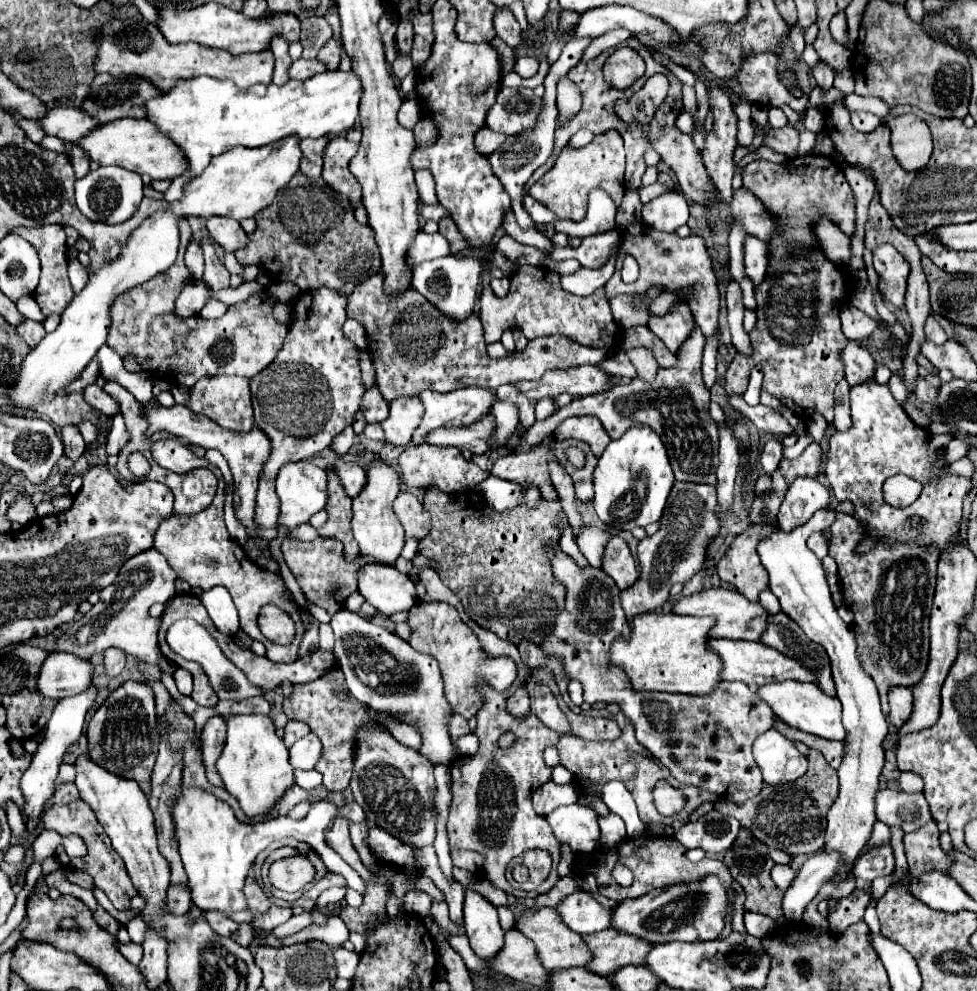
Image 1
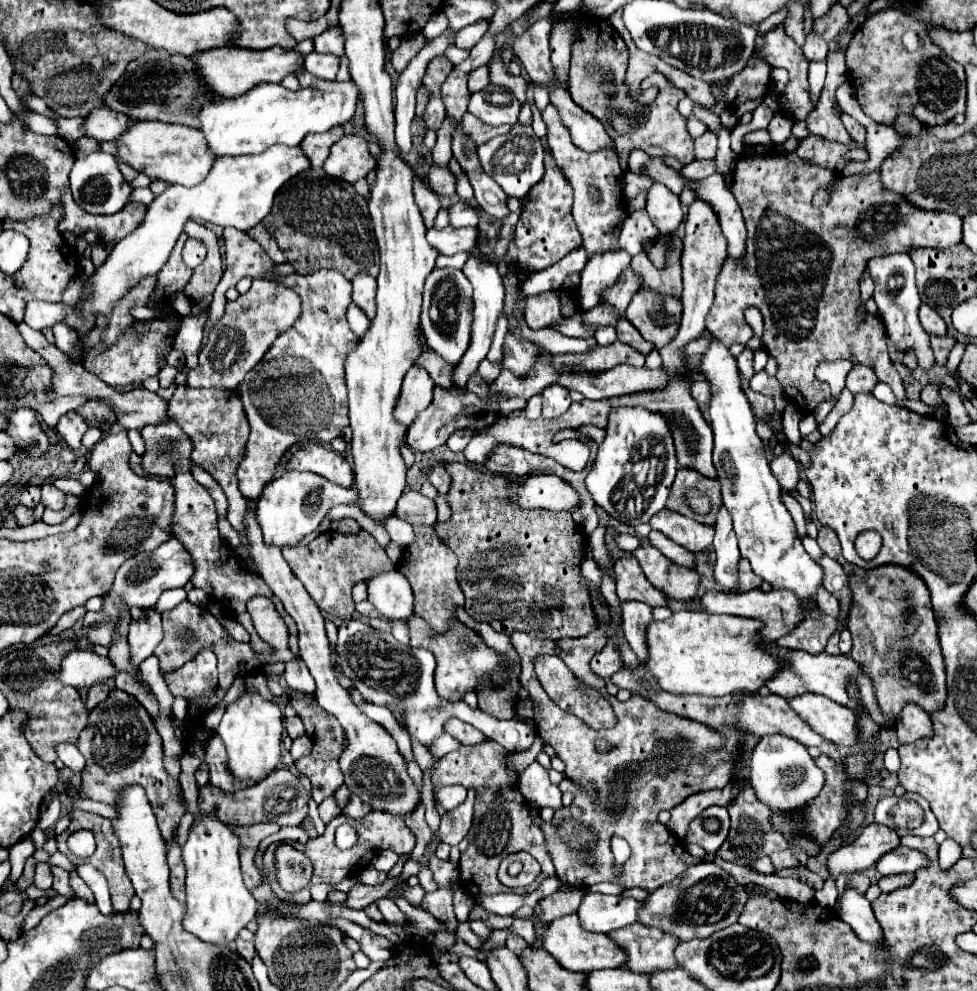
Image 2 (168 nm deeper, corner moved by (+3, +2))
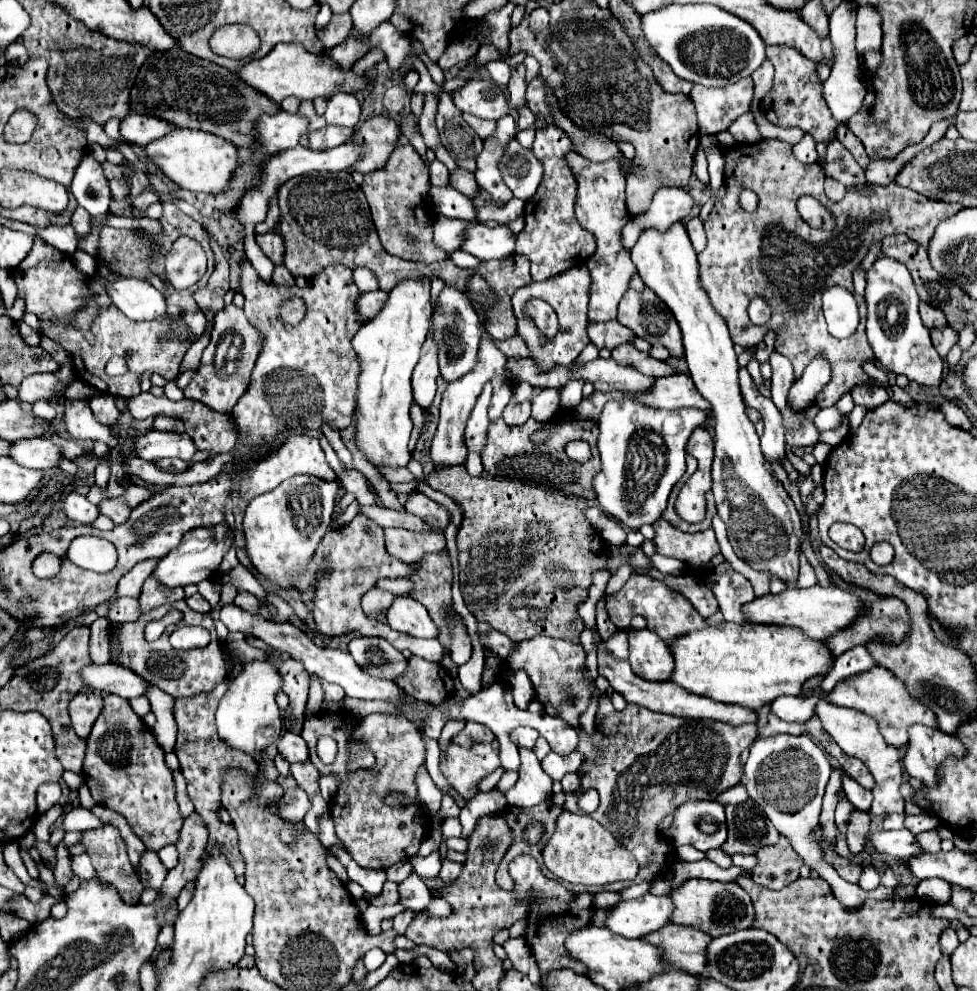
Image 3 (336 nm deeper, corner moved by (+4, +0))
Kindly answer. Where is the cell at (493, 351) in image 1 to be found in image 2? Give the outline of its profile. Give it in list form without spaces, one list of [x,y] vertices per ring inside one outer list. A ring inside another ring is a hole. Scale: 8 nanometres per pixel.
[[[486,358],[484,362],[480,362],[478,370],[480,370],[482,378],[486,378],[488,382],[492,382],[492,380],[496,378],[496,374],[500,374],[500,370],[502,370],[502,362],[490,362],[490,360]]]

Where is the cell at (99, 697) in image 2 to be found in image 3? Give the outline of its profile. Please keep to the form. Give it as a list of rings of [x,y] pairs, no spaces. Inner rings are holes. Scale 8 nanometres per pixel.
[[[79,692],[71,698],[69,716],[73,730],[81,740],[87,740],[101,708],[103,708],[103,698],[95,692]]]

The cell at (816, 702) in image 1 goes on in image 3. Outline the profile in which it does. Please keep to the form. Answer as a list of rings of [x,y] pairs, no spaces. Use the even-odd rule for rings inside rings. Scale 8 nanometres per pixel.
[[[821,700],[815,708],[817,716],[821,718],[825,730],[833,736],[833,740],[839,744],[839,748],[865,762],[865,766],[871,770],[873,778],[875,778],[875,788],[873,788],[873,804],[871,804],[871,812],[887,816],[893,812],[903,812],[903,800],[899,794],[899,786],[903,782],[903,768],[901,768],[901,756],[899,750],[891,744],[887,744],[877,728],[877,722],[871,716],[865,716],[859,710],[853,708],[841,708],[835,704],[829,704],[825,700]]]

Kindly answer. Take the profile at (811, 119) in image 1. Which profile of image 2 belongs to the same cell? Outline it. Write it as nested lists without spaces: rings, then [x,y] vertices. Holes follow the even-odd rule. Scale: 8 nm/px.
[[[810,62],[809,65],[808,82],[810,82],[810,96],[812,96],[812,104],[816,104],[824,87],[826,62]]]

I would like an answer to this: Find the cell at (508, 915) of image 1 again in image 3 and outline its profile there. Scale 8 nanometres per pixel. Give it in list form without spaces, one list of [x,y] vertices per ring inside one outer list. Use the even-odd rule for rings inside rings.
[[[509,938],[503,944],[509,960],[513,962],[513,968],[527,974],[529,972],[529,946],[523,938]]]

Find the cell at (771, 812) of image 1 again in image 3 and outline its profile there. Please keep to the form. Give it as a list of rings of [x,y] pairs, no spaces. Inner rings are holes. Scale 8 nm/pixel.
[[[855,810],[851,816],[851,822],[847,826],[847,838],[849,838],[849,848],[857,850],[857,854],[863,850],[867,836],[869,836],[869,822],[871,816],[867,812]]]

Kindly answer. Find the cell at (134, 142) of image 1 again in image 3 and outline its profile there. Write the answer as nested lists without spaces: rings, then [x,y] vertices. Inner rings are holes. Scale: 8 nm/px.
[[[177,128],[175,132],[163,136],[161,140],[155,140],[145,146],[145,152],[149,160],[159,168],[163,176],[167,176],[171,182],[175,182],[179,188],[191,190],[195,194],[221,194],[229,188],[229,182],[237,170],[239,156],[235,144],[229,144],[227,140],[199,130],[183,130]]]

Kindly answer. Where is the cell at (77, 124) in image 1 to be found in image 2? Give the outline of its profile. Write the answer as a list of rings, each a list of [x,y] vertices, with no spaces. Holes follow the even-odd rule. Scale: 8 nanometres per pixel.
[[[96,108],[92,110],[92,114],[84,118],[82,130],[86,132],[88,138],[102,142],[102,140],[114,140],[118,134],[126,130],[128,124],[130,124],[130,118],[124,114],[118,114],[116,110]]]

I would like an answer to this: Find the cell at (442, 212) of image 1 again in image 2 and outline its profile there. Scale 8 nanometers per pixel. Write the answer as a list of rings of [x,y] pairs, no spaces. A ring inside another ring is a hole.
[[[454,202],[448,206],[448,216],[450,216],[450,226],[462,228],[462,226],[478,226],[478,212],[470,202]]]

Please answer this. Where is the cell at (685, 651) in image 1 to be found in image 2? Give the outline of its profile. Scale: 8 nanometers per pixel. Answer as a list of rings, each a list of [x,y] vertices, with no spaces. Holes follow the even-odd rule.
[[[680,610],[668,620],[652,622],[646,630],[648,660],[644,668],[654,674],[658,686],[670,694],[726,696],[734,692],[756,692],[780,668],[780,662],[762,652],[756,636],[760,622],[740,616]]]

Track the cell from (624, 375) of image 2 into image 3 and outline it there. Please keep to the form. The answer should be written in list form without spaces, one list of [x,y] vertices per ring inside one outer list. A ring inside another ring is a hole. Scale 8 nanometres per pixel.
[[[675,374],[667,378],[655,380],[655,386],[651,392],[643,396],[633,396],[641,404],[653,406],[653,408],[665,408],[665,410],[677,410],[677,408],[699,408],[699,410],[711,410],[711,404],[699,392],[695,392],[695,384],[691,384],[691,378],[687,374]]]

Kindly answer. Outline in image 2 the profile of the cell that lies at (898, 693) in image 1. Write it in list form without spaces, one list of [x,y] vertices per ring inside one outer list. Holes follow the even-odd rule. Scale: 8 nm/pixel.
[[[906,702],[900,716],[896,718],[898,742],[916,742],[918,738],[926,738],[932,734],[932,722],[928,712],[914,706],[914,702]]]

